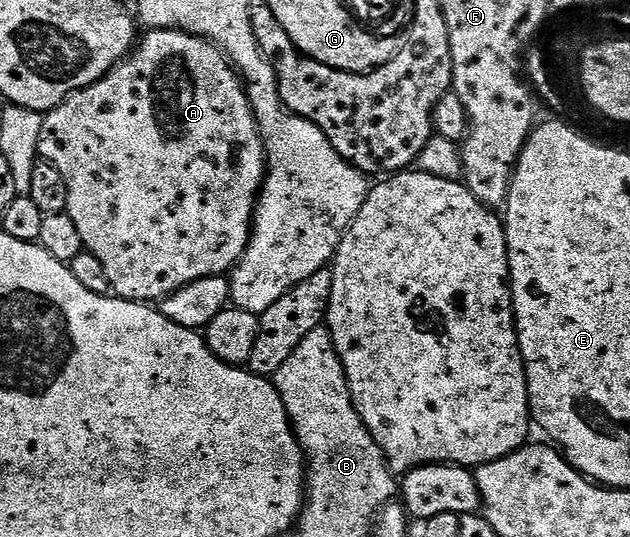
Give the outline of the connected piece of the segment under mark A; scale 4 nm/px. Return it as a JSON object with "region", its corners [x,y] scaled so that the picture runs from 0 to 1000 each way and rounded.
{"region":[[[240,54],[232,63],[229,73],[225,67],[219,74],[217,91],[210,93],[165,147],[119,169],[102,192],[68,214],[62,294],[83,304],[97,320],[97,330],[103,330],[103,345],[110,350],[110,382],[103,399],[116,404],[116,419],[122,419],[129,434],[133,462],[160,486],[167,510],[173,514],[178,544],[187,555],[240,568],[306,523],[319,523],[335,512],[359,514],[379,488],[398,447],[405,380],[417,354],[424,315],[424,283],[417,279],[417,259],[411,253],[411,235],[392,184],[390,160],[356,97],[340,80],[302,65],[298,58]]]}

